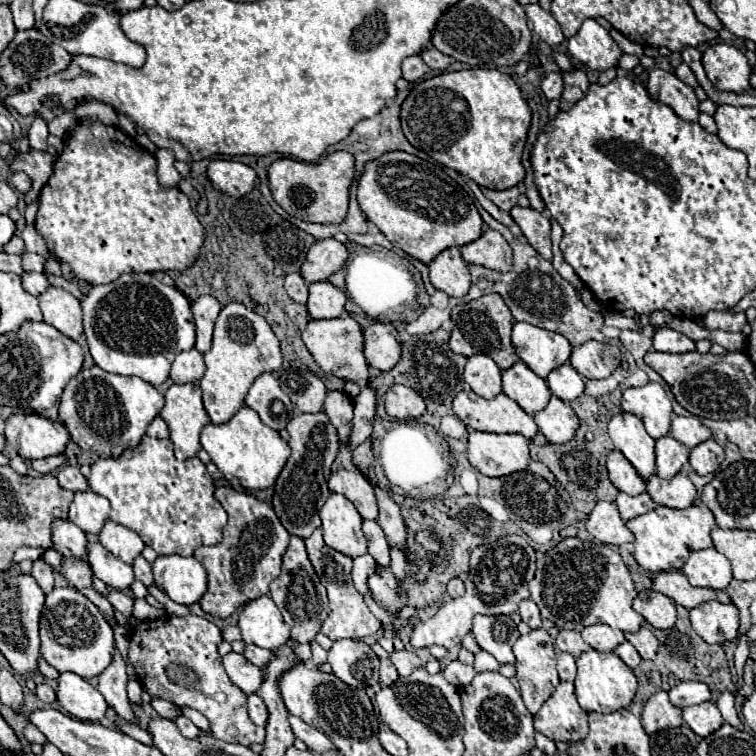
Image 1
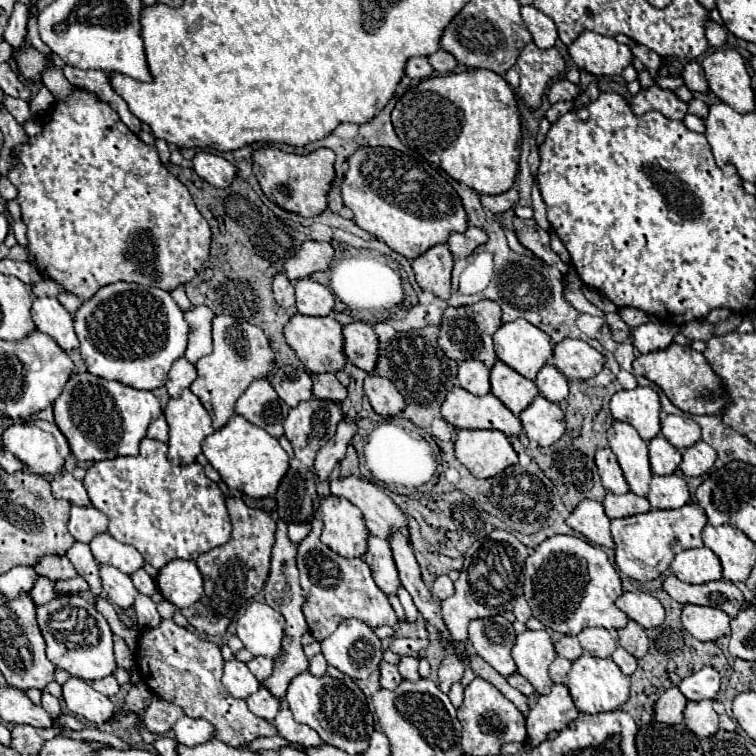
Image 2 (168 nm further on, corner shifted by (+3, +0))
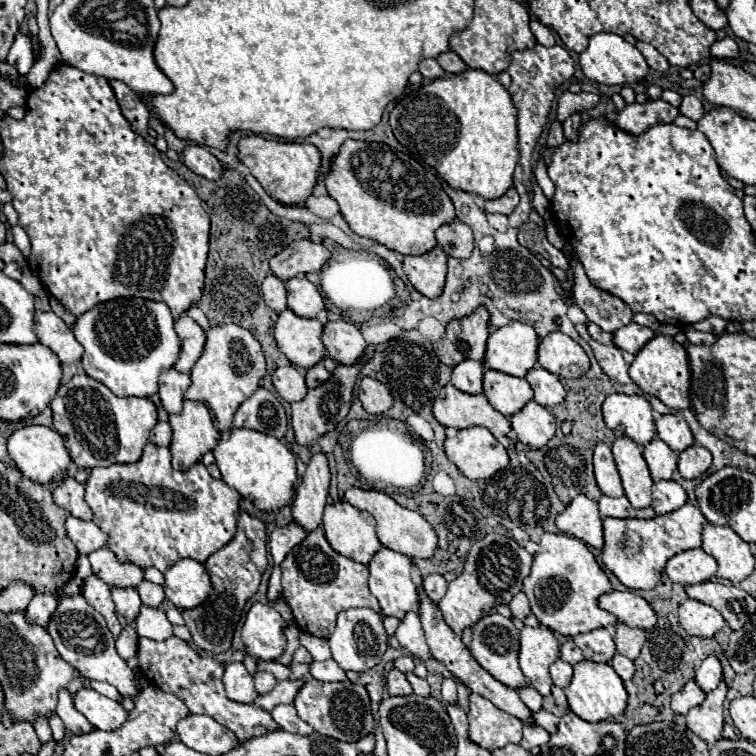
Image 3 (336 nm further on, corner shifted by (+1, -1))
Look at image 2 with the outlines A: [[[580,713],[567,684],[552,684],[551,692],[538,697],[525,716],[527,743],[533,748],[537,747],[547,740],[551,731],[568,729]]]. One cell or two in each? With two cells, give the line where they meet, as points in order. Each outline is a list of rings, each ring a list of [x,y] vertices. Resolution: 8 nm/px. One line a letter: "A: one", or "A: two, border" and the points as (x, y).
A: one

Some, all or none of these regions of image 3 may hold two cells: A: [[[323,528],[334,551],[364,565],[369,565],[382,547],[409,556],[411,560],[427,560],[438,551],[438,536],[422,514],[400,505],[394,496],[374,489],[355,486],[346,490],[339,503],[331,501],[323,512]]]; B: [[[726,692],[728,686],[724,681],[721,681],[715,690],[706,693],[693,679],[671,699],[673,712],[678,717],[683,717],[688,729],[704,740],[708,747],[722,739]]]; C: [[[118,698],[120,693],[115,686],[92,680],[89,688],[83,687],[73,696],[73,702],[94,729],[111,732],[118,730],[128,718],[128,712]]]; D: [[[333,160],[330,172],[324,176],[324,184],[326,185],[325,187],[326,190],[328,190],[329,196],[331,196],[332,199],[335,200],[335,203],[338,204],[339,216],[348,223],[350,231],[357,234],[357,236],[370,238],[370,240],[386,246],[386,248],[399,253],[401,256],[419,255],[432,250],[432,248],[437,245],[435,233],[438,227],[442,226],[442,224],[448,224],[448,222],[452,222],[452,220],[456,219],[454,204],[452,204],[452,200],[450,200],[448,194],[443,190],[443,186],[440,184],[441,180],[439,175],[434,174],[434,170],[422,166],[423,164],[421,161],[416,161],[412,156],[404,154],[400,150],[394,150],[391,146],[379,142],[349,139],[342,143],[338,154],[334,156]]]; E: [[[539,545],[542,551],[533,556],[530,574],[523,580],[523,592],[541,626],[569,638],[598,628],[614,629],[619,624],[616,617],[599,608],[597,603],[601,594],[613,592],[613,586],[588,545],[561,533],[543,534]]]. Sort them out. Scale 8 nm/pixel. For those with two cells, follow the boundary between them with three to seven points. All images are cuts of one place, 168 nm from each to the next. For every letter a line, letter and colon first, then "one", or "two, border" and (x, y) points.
A: two, border (341, 499), (367, 511), (373, 517), (375, 534), (383, 546)
B: two, border (707, 693), (703, 700), (692, 707), (683, 717)
C: two, border (90, 687), (103, 695), (116, 701)
D: one
E: one

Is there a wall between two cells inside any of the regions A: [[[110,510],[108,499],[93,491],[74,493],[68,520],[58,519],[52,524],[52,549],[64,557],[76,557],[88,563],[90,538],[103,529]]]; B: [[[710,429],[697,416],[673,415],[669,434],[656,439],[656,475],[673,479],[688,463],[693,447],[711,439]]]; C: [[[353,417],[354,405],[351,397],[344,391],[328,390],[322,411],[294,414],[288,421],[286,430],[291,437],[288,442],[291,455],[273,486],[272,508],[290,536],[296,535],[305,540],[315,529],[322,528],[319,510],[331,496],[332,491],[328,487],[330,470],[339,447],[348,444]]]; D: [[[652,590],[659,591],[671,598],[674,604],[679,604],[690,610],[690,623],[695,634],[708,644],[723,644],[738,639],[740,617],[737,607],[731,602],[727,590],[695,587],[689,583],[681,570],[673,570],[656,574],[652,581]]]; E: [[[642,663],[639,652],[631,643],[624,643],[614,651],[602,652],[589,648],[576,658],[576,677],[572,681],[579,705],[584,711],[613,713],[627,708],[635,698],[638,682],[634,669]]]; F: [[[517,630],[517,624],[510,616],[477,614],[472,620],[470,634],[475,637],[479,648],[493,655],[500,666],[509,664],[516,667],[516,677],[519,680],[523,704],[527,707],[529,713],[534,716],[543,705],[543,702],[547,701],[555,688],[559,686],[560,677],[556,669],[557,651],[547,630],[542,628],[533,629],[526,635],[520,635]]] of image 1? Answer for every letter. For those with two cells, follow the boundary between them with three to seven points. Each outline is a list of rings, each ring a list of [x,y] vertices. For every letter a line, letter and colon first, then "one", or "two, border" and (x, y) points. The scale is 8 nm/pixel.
A: two, border (68, 520), (70, 519), (74, 522), (89, 538)
B: two, border (669, 434), (680, 442), (690, 449)
C: two, border (322, 411), (335, 427), (338, 439), (343, 444)
D: two, border (731, 603), (707, 600), (690, 610)
E: two, border (613, 652), (623, 661), (633, 670)
F: two, border (520, 635), (511, 647), (515, 658), (514, 664)

